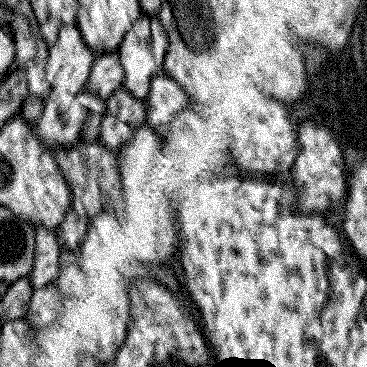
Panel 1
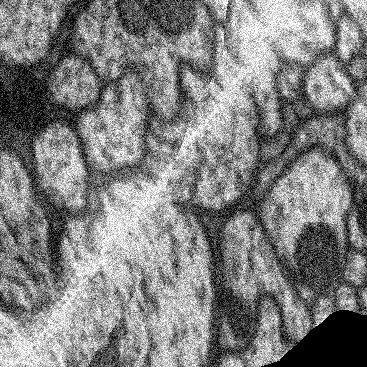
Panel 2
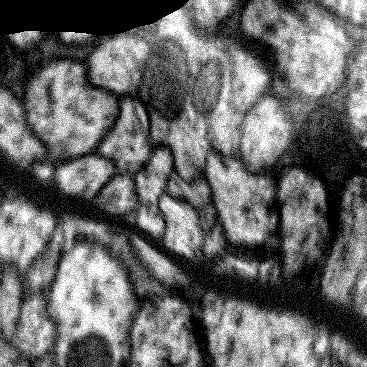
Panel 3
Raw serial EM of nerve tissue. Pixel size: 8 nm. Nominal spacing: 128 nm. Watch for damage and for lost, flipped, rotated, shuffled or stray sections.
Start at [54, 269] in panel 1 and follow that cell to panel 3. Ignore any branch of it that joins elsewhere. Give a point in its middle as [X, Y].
[11, 293]

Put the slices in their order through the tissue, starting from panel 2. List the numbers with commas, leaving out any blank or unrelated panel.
2, 3, 1

